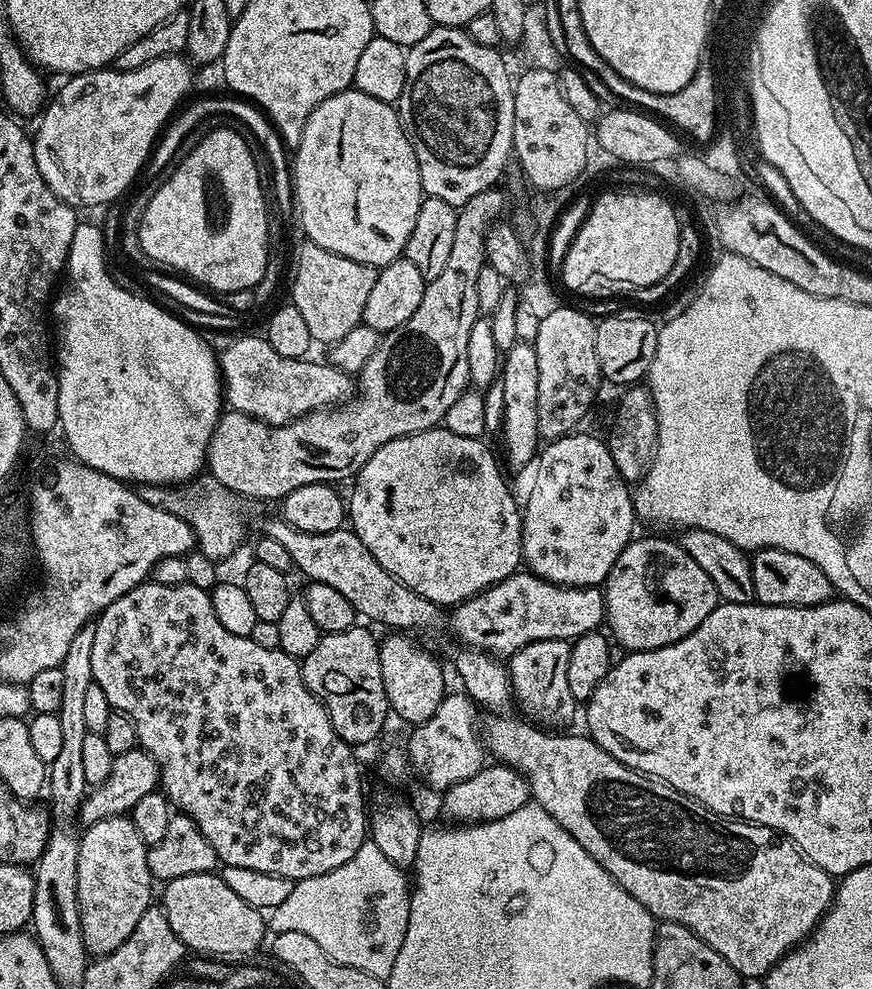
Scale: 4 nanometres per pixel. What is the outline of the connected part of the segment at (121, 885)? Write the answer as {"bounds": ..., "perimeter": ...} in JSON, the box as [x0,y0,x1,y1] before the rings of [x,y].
{"bounds":[78,815,153,957],"perimeter":[[[127,815],[111,816],[83,829],[78,850],[78,906],[84,945],[93,957],[118,950],[153,903],[148,850]]]}

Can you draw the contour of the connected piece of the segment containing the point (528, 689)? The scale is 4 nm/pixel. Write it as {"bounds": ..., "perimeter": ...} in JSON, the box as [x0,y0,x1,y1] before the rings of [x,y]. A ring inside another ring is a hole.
{"bounds":[506,640,578,724],"perimeter":[[[567,640],[530,642],[530,646],[522,646],[522,650],[510,657],[506,667],[512,683],[512,695],[519,707],[521,704],[530,715],[549,720],[552,724],[568,724],[575,718],[578,702],[574,694],[570,694],[566,675],[571,649],[572,645]]]}

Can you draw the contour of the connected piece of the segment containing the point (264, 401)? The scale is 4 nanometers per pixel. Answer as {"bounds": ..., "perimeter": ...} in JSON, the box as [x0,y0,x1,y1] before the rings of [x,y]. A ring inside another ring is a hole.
{"bounds":[218,335,354,424],"perimeter":[[[263,335],[240,336],[228,349],[218,356],[220,362],[220,379],[222,381],[222,396],[227,407],[233,412],[241,412],[268,424],[289,424],[300,416],[318,412],[333,406],[339,406],[352,399],[354,395],[354,380],[349,373],[338,370],[327,362],[312,360],[313,358],[282,358],[274,346]]]}

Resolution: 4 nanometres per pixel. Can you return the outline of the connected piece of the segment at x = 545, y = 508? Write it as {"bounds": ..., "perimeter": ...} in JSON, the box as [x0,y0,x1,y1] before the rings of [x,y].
{"bounds":[520,431,638,588],"perimeter":[[[573,431],[569,435],[560,436],[556,440],[543,445],[542,451],[534,464],[536,481],[532,484],[532,493],[529,494],[528,501],[523,501],[522,504],[522,527],[524,533],[520,539],[520,550],[527,571],[532,572],[536,576],[541,576],[543,580],[549,580],[552,584],[561,584],[571,588],[594,588],[603,585],[604,581],[608,579],[614,562],[618,562],[618,554],[622,554],[622,550],[628,545],[628,541],[633,539],[634,532],[632,532],[632,527],[638,524],[634,496],[630,491],[629,481],[624,480],[618,470],[618,466],[614,466],[614,458],[610,458],[610,450],[607,443],[601,437],[599,440],[598,437],[591,436],[590,433],[584,431]]]}

